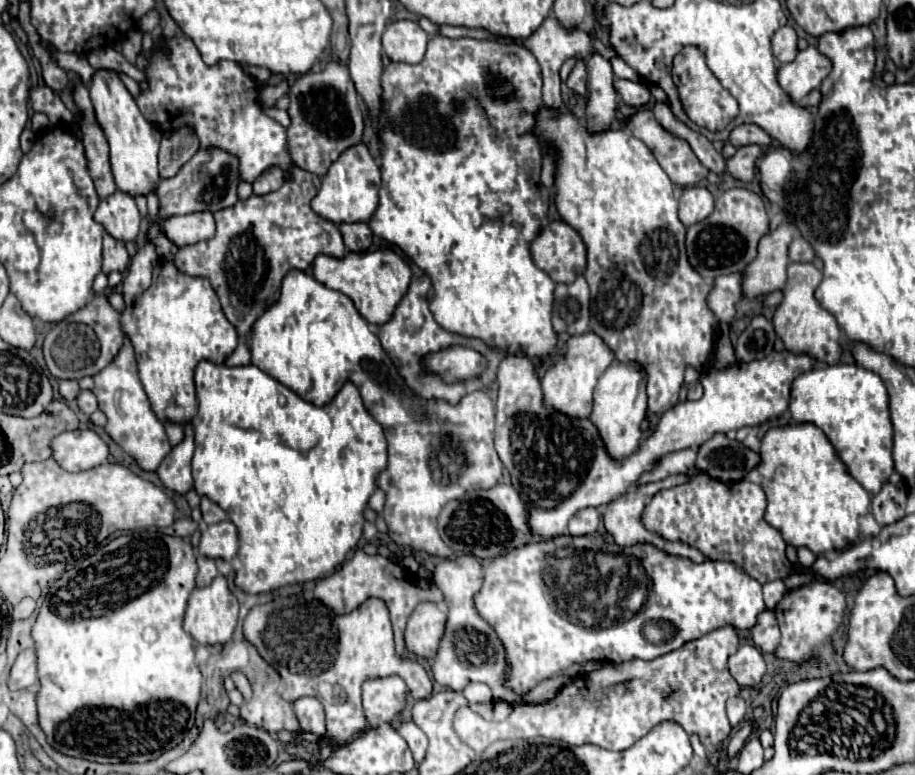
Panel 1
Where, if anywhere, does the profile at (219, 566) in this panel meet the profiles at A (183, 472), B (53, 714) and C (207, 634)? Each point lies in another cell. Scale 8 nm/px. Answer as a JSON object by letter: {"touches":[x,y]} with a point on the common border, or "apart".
{"A":"apart","B":{"touches":[196,571]},"C":{"touches":[210,582]}}

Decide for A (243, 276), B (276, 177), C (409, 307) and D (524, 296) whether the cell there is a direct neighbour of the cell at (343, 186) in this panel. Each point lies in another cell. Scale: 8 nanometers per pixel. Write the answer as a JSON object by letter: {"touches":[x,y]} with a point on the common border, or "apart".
{"A":{"touches":[315,211]},"B":"apart","C":"apart","D":{"touches":[378,192]}}

